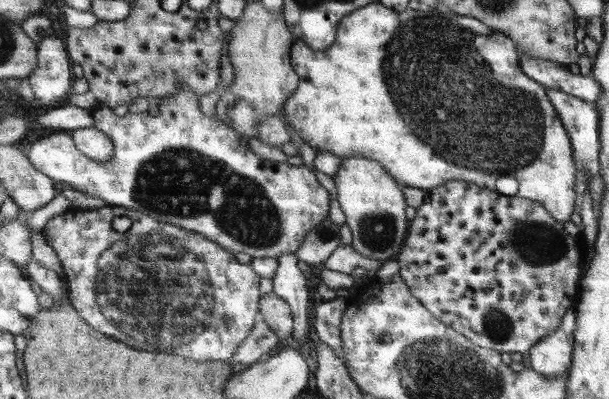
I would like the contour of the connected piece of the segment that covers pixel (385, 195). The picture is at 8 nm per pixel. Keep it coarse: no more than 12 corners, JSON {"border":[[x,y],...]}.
{"border":[[342,159],[334,182],[363,257],[404,244],[403,190],[378,161]]}

